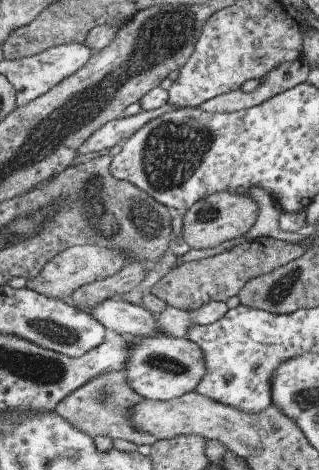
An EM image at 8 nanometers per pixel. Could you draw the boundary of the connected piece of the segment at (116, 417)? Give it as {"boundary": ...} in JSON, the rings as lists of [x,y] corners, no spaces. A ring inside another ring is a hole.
{"boundary":[[[116,371],[115,373],[105,374],[91,380],[76,392],[73,392],[67,399],[59,404],[57,412],[66,418],[72,424],[75,424],[84,432],[95,436],[110,436],[114,438],[123,438],[131,440],[138,446],[144,444],[156,444],[159,439],[152,433],[145,433],[131,424],[131,408],[146,401],[138,391],[131,387],[131,381],[127,372]]]}

